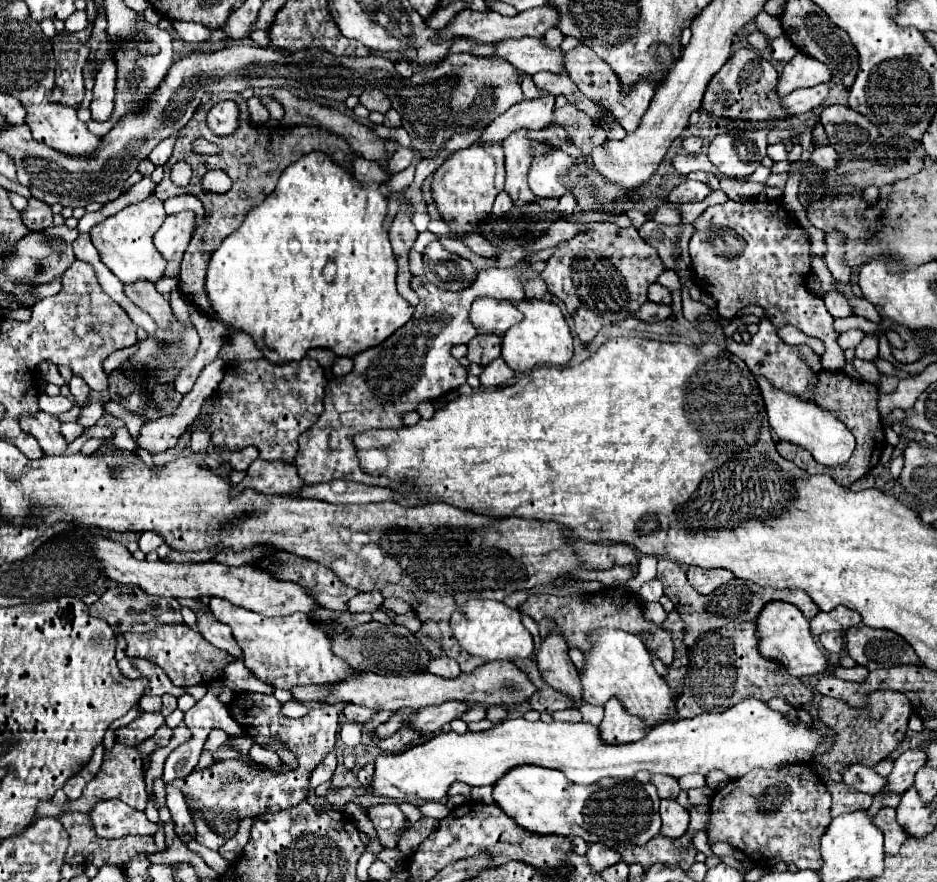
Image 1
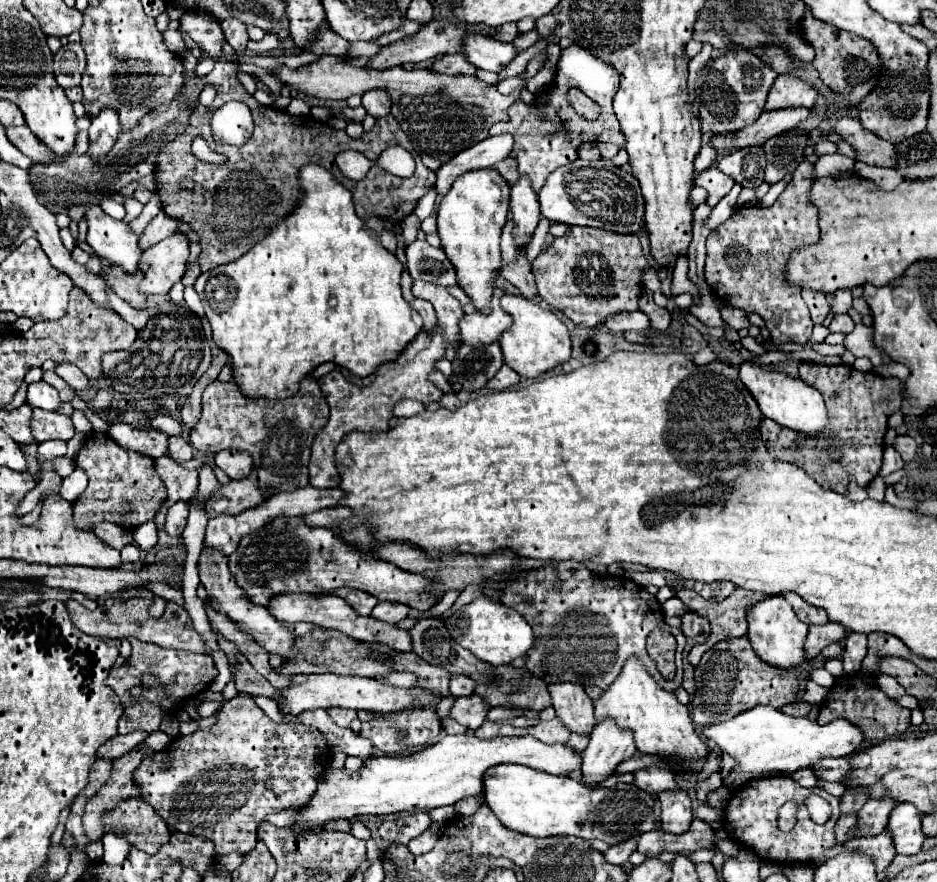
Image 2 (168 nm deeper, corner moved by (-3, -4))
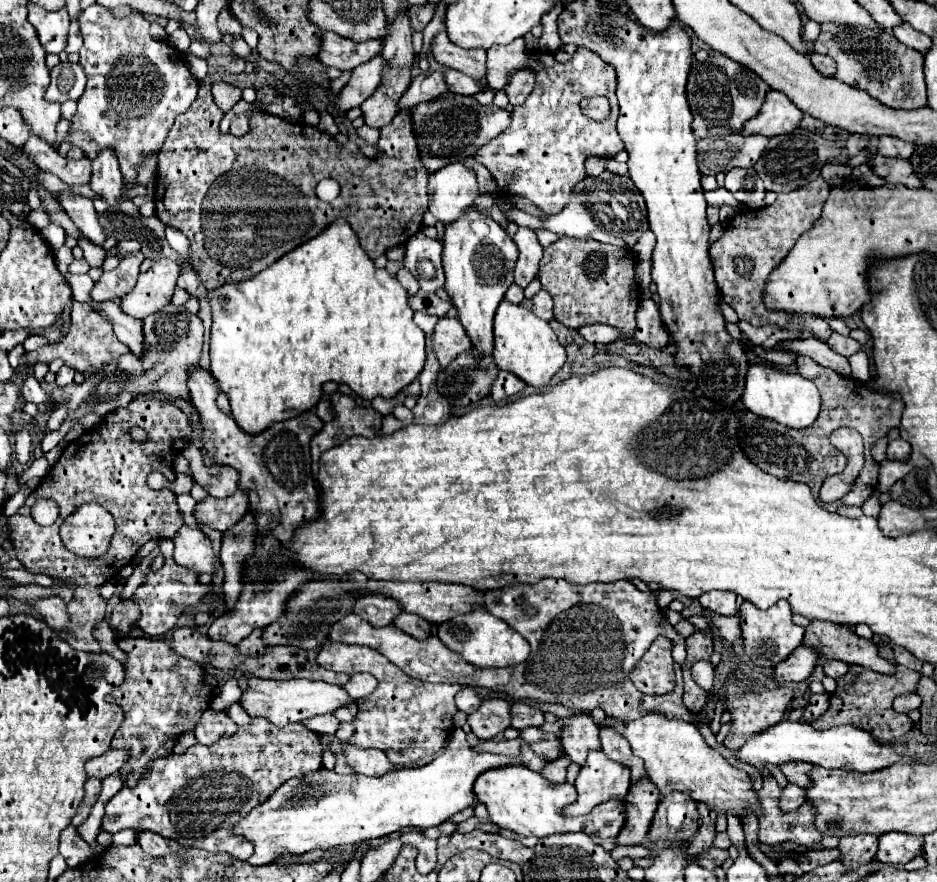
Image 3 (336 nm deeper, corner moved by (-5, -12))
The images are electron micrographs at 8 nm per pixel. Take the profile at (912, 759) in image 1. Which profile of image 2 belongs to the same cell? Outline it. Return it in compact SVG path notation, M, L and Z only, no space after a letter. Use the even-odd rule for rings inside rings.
M882 796L882 798L872 798L868 800L862 810L858 812L858 828L860 828L860 836L866 834L878 834L886 828L888 824L888 816L890 812L898 806L898 802L894 802L892 796Z

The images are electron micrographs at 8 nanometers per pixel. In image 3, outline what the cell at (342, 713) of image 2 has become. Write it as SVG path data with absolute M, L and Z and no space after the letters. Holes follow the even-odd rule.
M328 714L328 716L316 716L316 718L310 718L304 722L304 726L316 734L334 734L338 730L338 720Z

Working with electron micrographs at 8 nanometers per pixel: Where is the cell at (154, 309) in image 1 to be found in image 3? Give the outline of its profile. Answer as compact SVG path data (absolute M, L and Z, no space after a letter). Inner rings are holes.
M128 252L122 260L120 266L112 272L102 272L100 280L92 288L92 300L94 302L104 302L104 300L116 300L128 294L136 280L138 280L138 268L146 260L142 252Z

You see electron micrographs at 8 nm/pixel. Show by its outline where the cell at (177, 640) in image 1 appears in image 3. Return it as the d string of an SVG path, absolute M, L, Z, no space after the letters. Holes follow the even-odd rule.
M118 638L118 648L126 652L128 662L124 664L126 668L126 680L114 688L108 696L108 700L112 704L118 704L124 710L124 722L120 726L120 730L114 734L110 748L124 748L130 752L124 768L120 770L122 774L122 782L124 786L136 786L144 774L150 770L150 762L156 758L164 758L168 754L172 754L174 742L188 730L194 730L204 708L210 708L212 696L214 696L214 688L204 680L206 678L206 670L202 666L198 666L196 662L178 656L176 652L172 652L172 648L164 642L164 640L156 640L156 638Z

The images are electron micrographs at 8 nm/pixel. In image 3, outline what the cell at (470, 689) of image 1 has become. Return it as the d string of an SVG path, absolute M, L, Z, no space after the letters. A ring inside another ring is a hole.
M248 678L248 688L240 696L240 706L248 712L250 718L264 716L278 728L284 728L290 722L304 722L318 714L332 714L336 708L354 702L344 688L326 684L326 682L310 682L310 680L262 680Z

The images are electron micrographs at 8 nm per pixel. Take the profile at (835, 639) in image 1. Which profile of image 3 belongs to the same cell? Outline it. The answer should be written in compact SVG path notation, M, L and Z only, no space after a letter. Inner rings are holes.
M826 660L822 668L824 668L824 674L830 676L830 678L834 678L834 680L840 678L840 676L844 676L848 672L848 664L840 662L840 660Z

